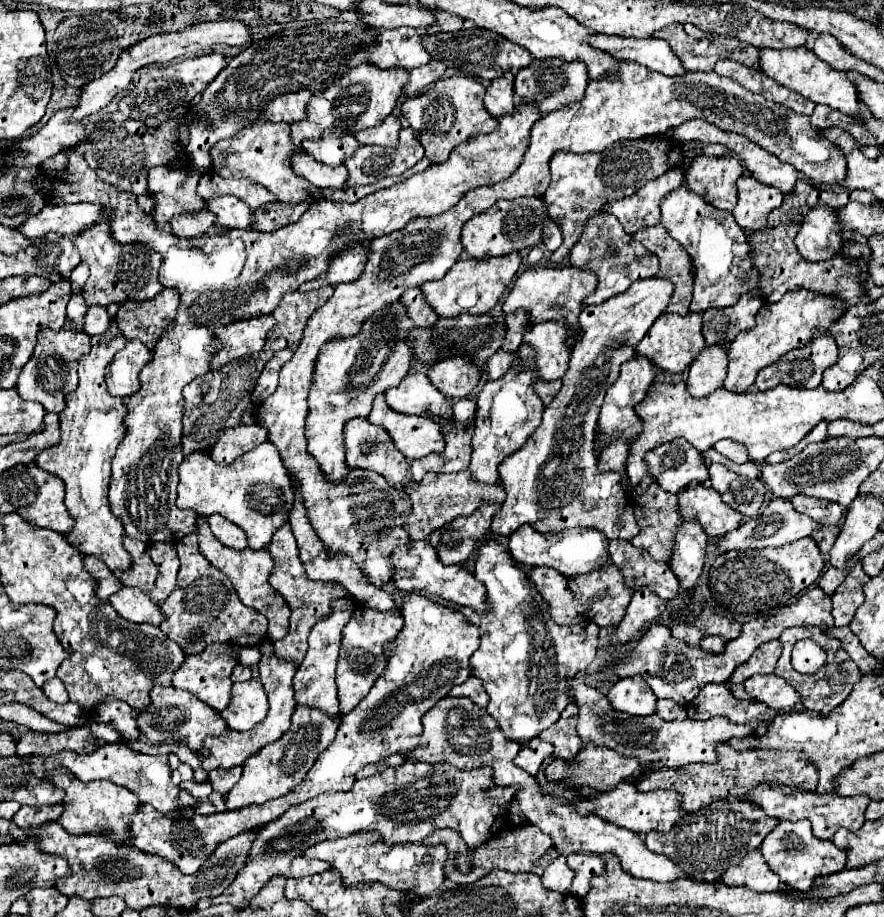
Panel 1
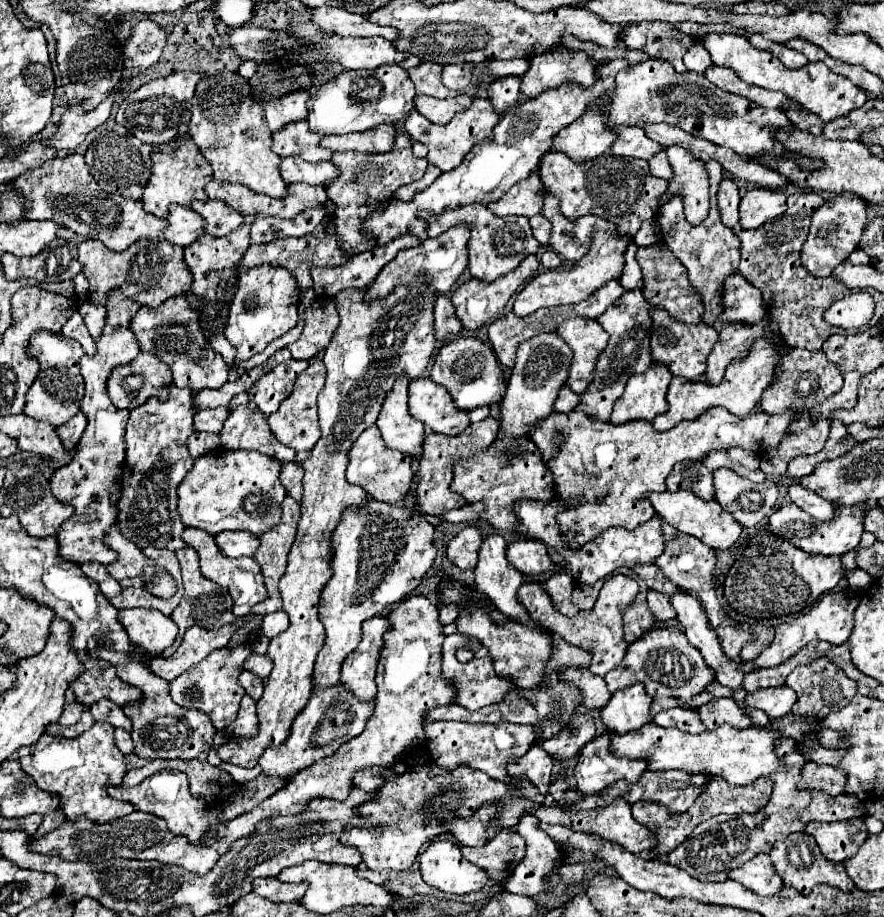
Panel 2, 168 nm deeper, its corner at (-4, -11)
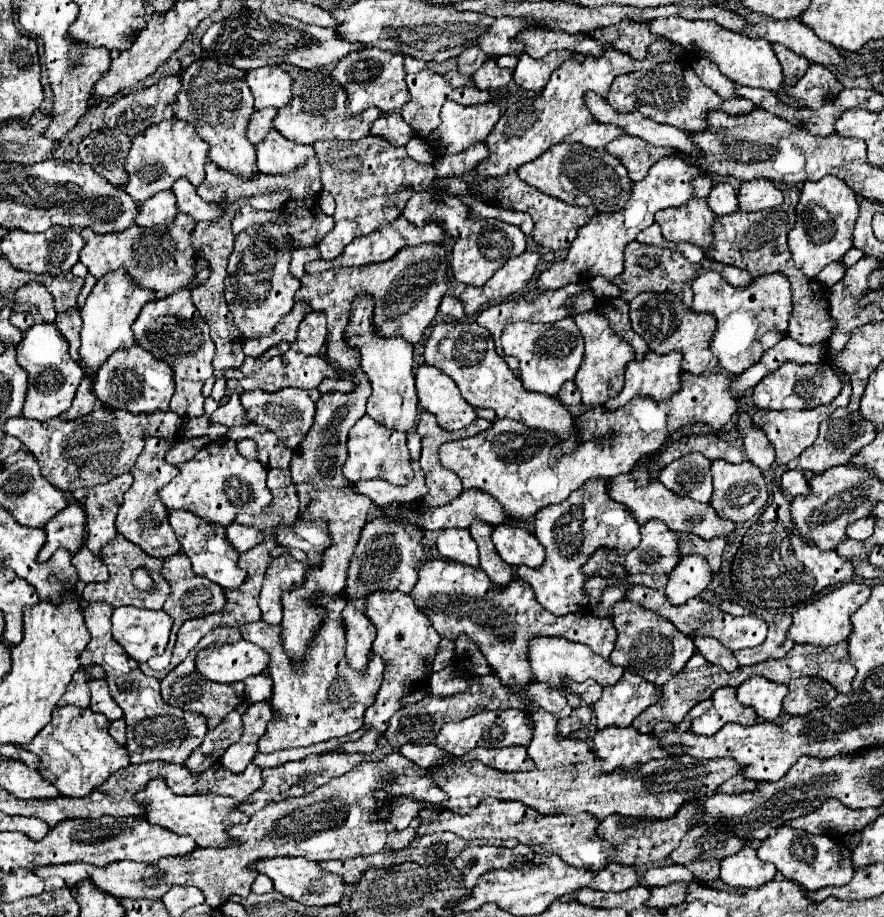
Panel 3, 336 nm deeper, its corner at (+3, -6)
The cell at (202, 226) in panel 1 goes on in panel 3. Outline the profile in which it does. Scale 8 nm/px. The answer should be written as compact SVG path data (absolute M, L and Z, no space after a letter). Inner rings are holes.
M171 190L167 192L157 192L155 196L147 198L145 202L137 204L137 226L161 226L161 224L171 224L173 216L177 214L177 204L175 196Z

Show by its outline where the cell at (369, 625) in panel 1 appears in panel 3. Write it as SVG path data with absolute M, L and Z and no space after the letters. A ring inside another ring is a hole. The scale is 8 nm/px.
M353 604L345 606L343 620L347 630L345 658L353 670L363 670L371 652L371 642L375 638L373 626L369 624L369 618L363 612L359 612Z

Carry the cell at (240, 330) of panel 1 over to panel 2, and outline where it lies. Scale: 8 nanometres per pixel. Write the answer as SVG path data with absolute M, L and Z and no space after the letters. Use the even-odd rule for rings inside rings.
M254 267L244 269L240 273L240 289L230 303L228 327L224 329L224 337L236 349L234 363L242 363L256 353L264 351L270 341L284 335L298 321L298 297L296 297L296 281L286 269L272 267Z

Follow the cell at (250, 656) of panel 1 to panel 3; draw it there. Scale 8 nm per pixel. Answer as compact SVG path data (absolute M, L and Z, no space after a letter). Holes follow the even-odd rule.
M239 640L235 644L213 644L201 650L195 664L205 678L221 684L231 684L261 674L267 668L269 658L257 644Z

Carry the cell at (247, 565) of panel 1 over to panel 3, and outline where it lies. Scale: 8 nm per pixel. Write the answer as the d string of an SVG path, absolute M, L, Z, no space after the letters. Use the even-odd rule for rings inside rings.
M171 510L169 524L181 542L181 550L189 556L189 560L193 564L193 572L197 576L205 576L205 578L213 580L215 584L219 584L221 588L239 588L245 582L245 570L237 568L239 552L229 544L227 536L225 536L225 526L203 520L187 510Z

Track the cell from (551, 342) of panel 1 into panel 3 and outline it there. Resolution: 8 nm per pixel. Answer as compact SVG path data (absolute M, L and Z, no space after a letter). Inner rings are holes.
M589 310L581 316L575 316L575 322L585 338L585 358L575 376L575 384L583 394L583 404L597 406L605 404L609 398L615 398L625 386L625 366L633 360L635 350L627 340L623 340L609 324L607 316Z

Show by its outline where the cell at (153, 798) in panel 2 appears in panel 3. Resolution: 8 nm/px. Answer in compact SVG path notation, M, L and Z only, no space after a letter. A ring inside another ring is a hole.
M153 780L153 784L149 784L149 788L145 788L145 792L141 792L141 796L137 796L139 800L145 800L145 804L149 804L149 822L151 824L159 824L175 834L181 836L191 836L197 846L201 848L231 848L235 844L235 840L227 834L227 828L248 822L250 817L237 809L239 800L233 800L229 796L193 796L193 798L179 798L173 792L169 792L169 788L165 788L163 780Z

